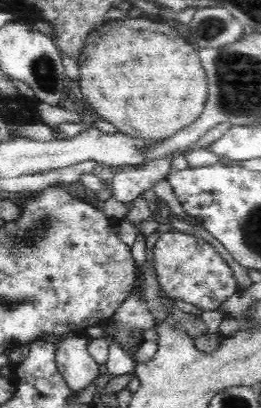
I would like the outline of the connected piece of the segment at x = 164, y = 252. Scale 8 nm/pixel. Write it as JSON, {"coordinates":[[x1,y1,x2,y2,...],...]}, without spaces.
{"coordinates":[[173,230,161,233,153,248,159,289,171,299,186,301,205,311,218,311,228,297,240,291,226,260,209,242]]}

